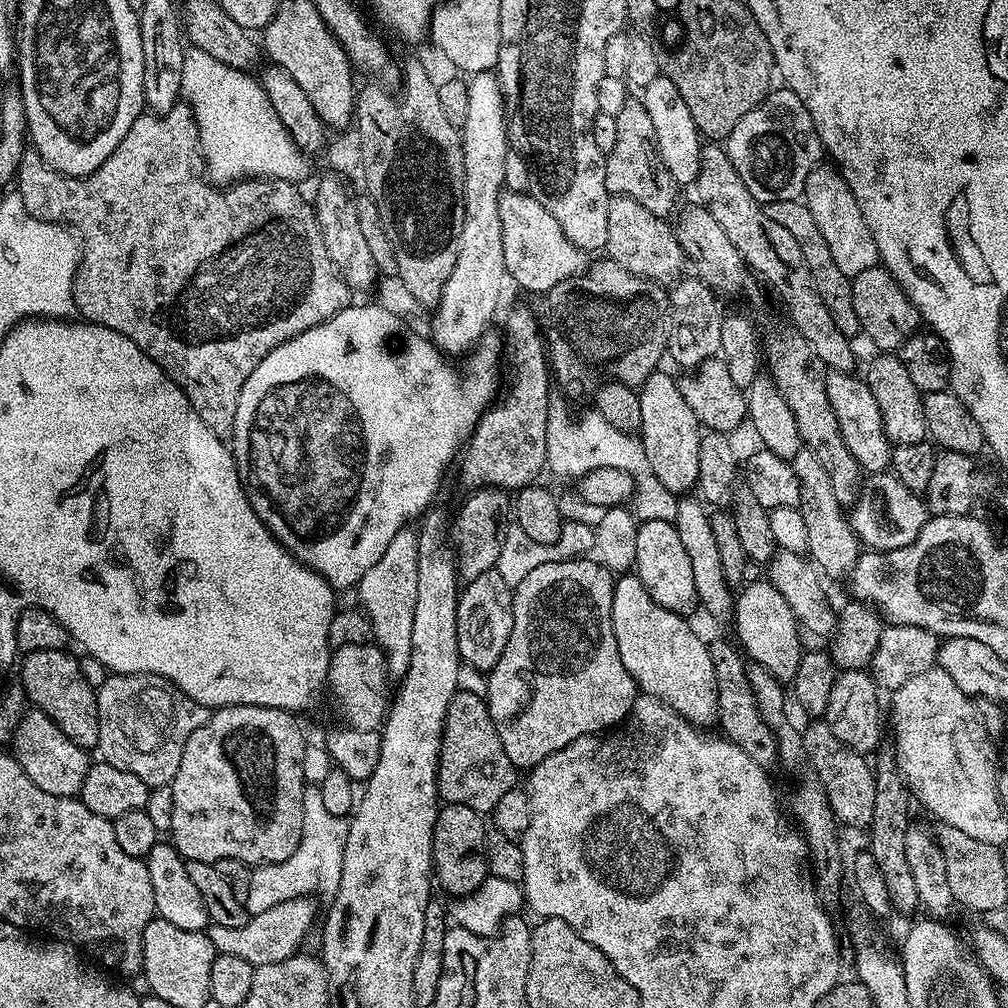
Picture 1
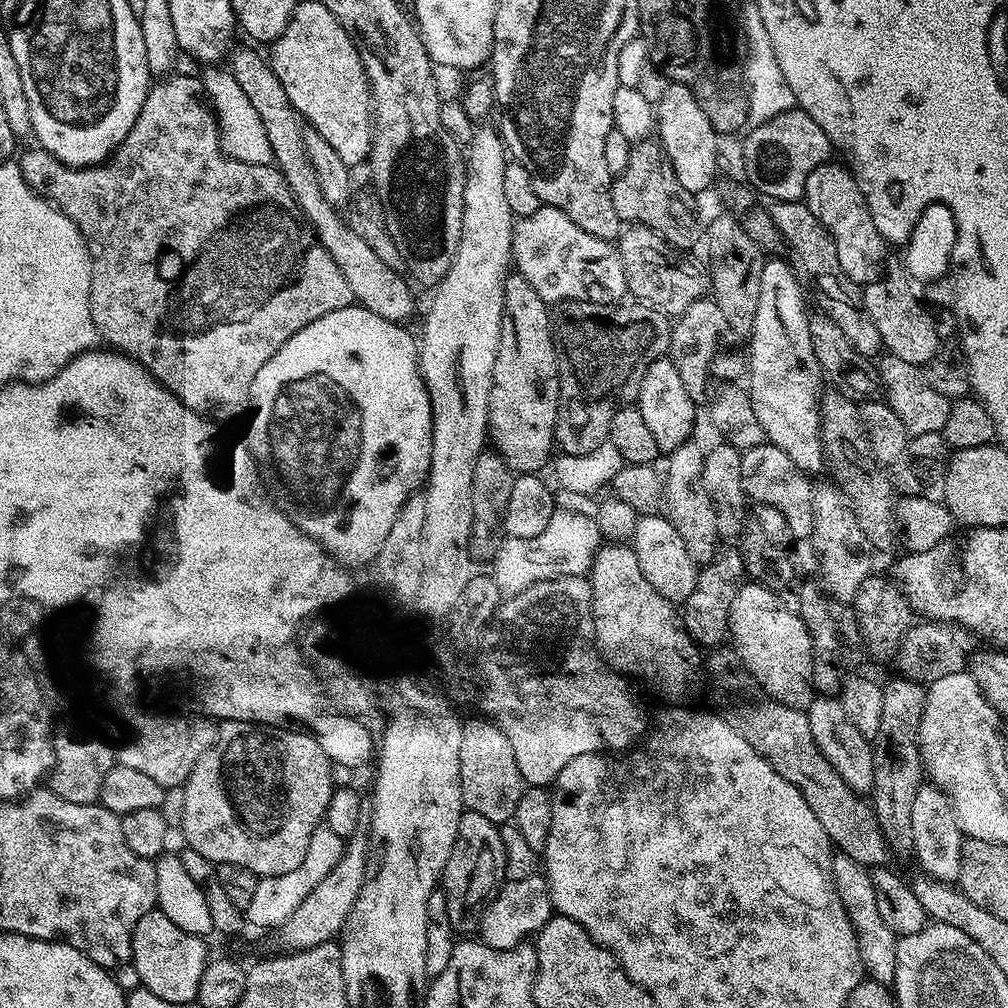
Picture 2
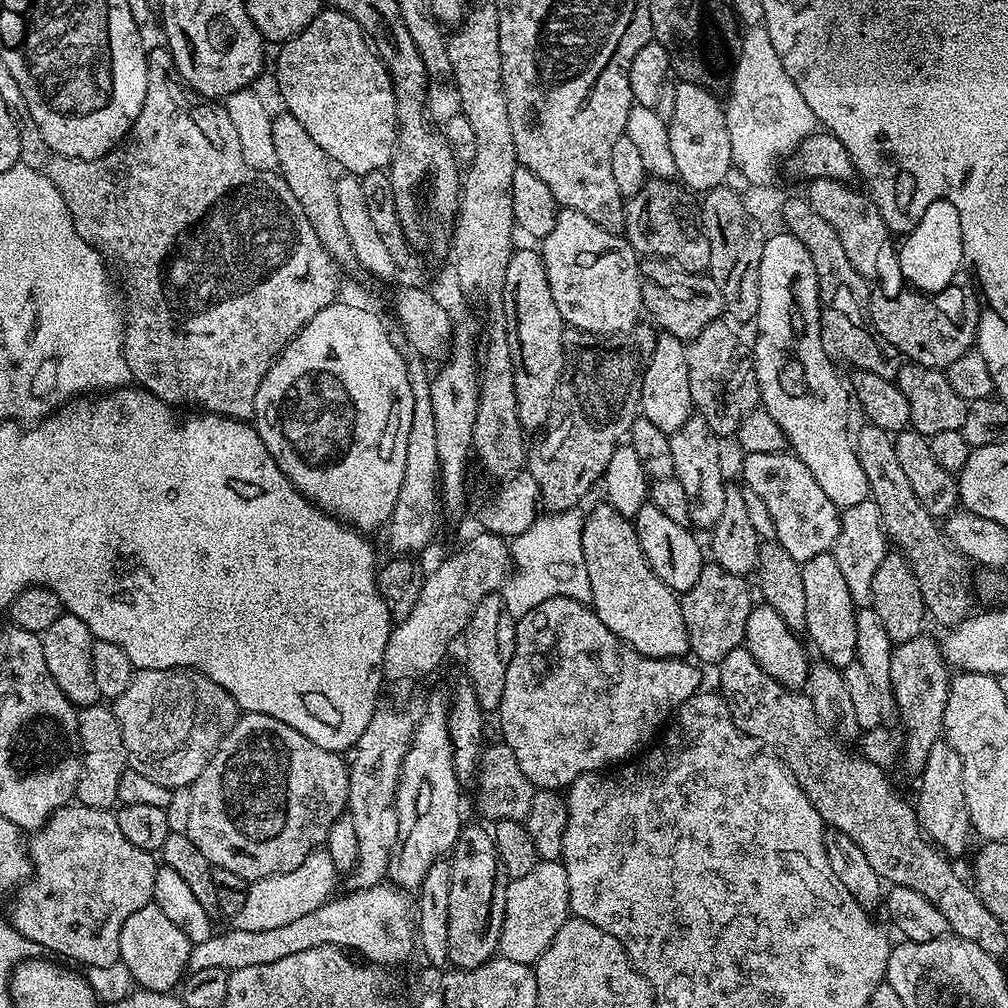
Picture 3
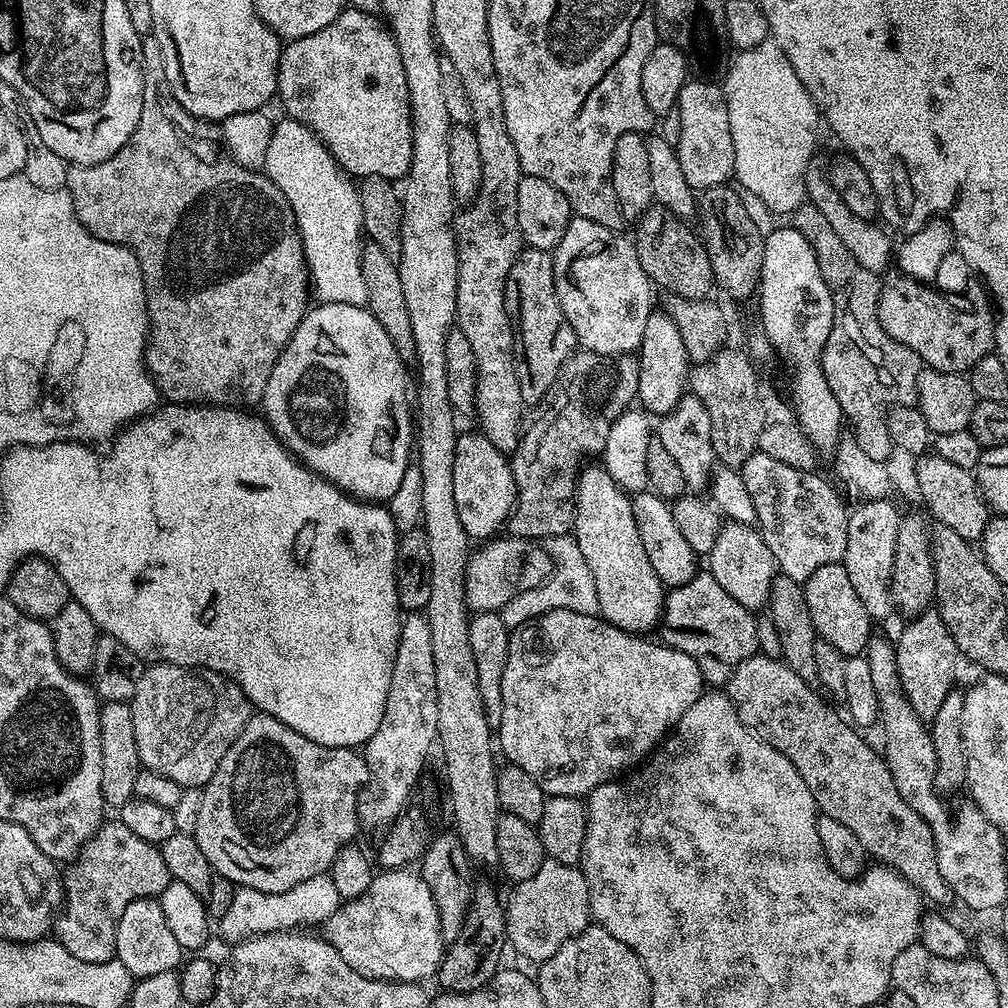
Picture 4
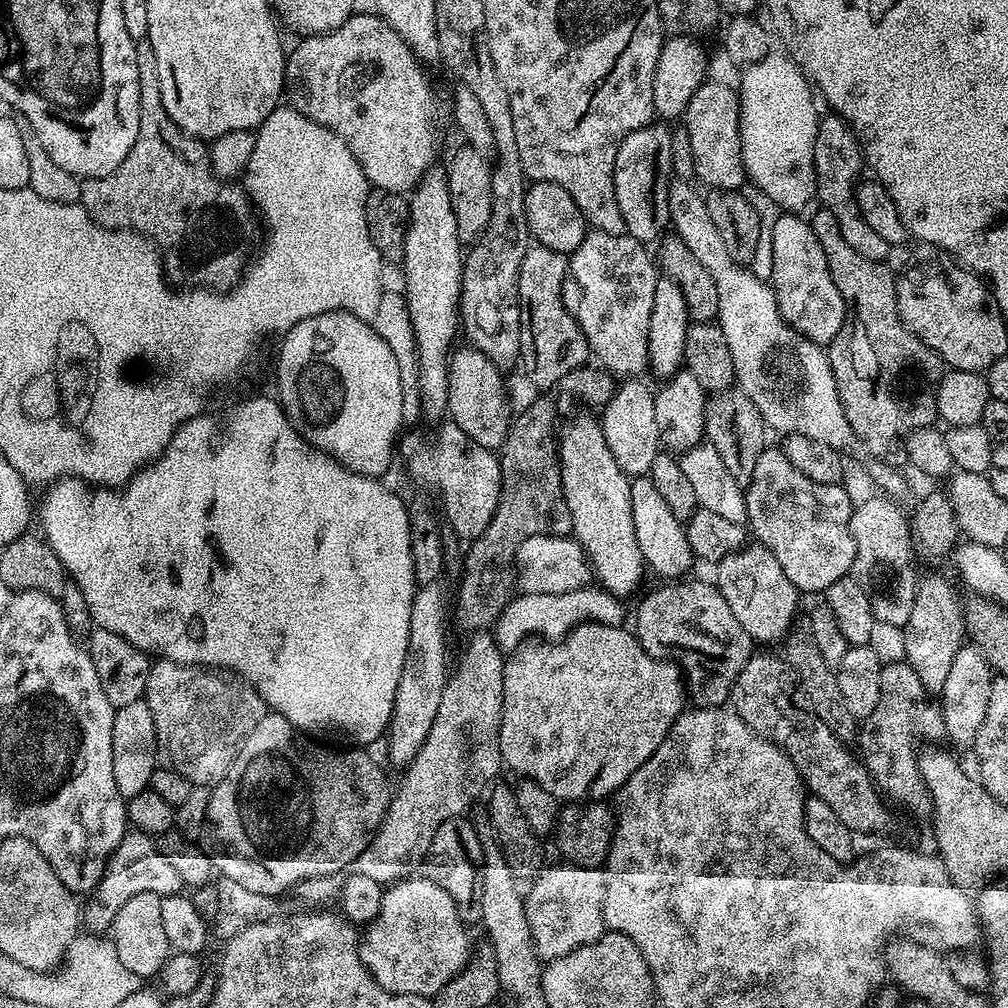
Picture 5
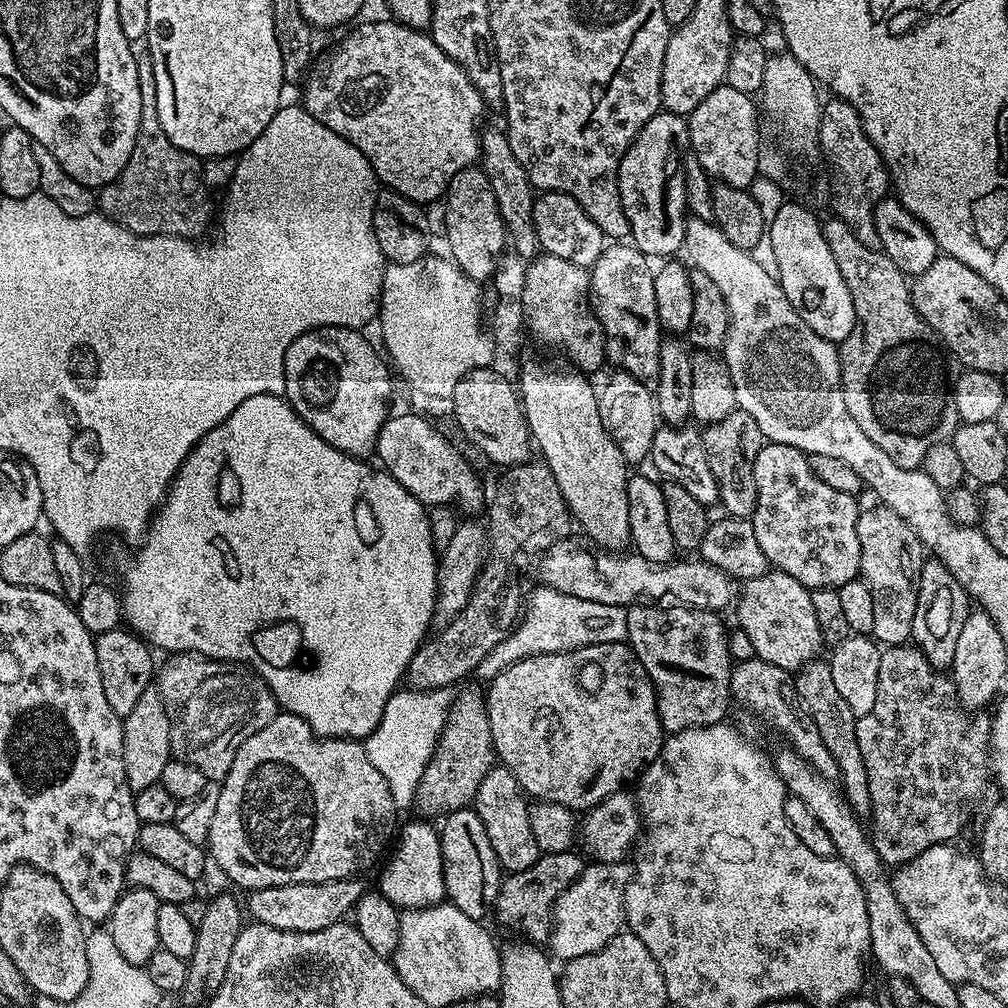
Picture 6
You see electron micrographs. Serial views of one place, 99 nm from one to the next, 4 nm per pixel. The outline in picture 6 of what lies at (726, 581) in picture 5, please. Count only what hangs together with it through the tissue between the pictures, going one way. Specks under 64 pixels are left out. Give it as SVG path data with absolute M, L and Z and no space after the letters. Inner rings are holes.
M769 570L762 578L743 581L735 608L740 615L738 628L750 636L755 655L774 666L798 670L817 659L820 648L825 647L812 593L798 578L790 578L790 574Z

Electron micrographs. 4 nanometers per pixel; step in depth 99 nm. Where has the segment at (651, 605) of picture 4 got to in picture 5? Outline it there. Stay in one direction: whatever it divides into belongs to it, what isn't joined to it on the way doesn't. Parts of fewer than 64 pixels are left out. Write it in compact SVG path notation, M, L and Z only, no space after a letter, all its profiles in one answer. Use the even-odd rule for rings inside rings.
M576 416L564 429L558 432L558 451L560 453L560 473L562 474L562 486L564 487L564 500L570 506L570 514L572 515L572 531L571 535L584 547L588 557L588 563L592 566L595 579L598 581L599 587L603 591L612 593L617 598L625 598L640 584L640 579L646 573L646 565L642 558L642 550L638 548L638 538L634 534L634 514L630 510L630 477L618 466L618 462L614 462L614 454L610 454L610 446L606 446L606 438L604 430L599 419L596 420L592 416Z

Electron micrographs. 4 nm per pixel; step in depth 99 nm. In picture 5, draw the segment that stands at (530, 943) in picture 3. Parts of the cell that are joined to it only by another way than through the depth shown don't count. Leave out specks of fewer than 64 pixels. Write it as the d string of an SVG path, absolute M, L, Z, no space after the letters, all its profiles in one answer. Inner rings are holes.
M560 862L557 868L545 867L530 887L524 896L524 909L526 922L530 924L530 938L541 961L562 958L604 935L606 876L600 868L579 868L576 864Z

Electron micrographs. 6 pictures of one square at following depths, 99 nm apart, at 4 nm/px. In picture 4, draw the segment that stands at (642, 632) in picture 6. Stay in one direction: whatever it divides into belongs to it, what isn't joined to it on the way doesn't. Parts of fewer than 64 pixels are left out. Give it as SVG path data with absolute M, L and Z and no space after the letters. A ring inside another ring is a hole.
M707 570L697 571L690 582L667 593L664 601L662 628L668 633L662 636L669 648L677 648L698 662L704 674L705 685L727 685L732 672L746 658L757 655L756 620L749 609L743 608Z

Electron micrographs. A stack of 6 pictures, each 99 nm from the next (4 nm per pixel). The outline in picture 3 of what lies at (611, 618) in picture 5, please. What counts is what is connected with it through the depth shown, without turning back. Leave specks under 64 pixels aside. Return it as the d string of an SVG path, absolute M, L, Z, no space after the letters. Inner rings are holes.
M580 510L570 512L551 512L541 515L521 536L511 537L510 564L514 571L509 575L502 595L506 610L514 618L530 614L534 606L546 602L550 598L569 596L575 600L591 601L590 574L586 574L586 558L582 554L582 532L584 530L585 513Z

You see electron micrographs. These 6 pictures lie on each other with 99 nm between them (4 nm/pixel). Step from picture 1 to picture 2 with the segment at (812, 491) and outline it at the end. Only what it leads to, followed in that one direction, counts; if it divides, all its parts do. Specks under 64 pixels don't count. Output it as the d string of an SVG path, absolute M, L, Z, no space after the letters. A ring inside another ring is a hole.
M817 483L814 487L814 526L810 537L810 545L816 551L816 560L820 563L820 572L826 583L832 587L831 595L844 602L850 602L858 594L862 582L873 575L872 544L862 534L862 526L858 522L856 512L852 508L850 498L835 483Z

